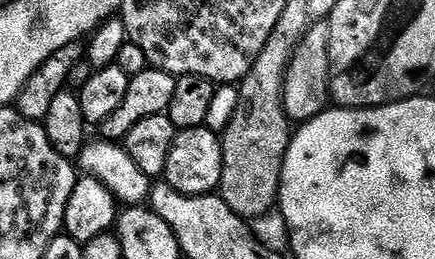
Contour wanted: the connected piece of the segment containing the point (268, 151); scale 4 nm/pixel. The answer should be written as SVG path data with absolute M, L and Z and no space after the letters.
M281 16L263 51L252 62L251 71L238 83L239 100L233 108L239 111L239 118L233 118L235 126L230 126L231 134L221 134L227 140L227 166L223 169L218 193L231 211L244 220L259 218L276 205L283 158L287 155L293 130L291 119L283 111L283 80L291 55L312 26L311 18Z

